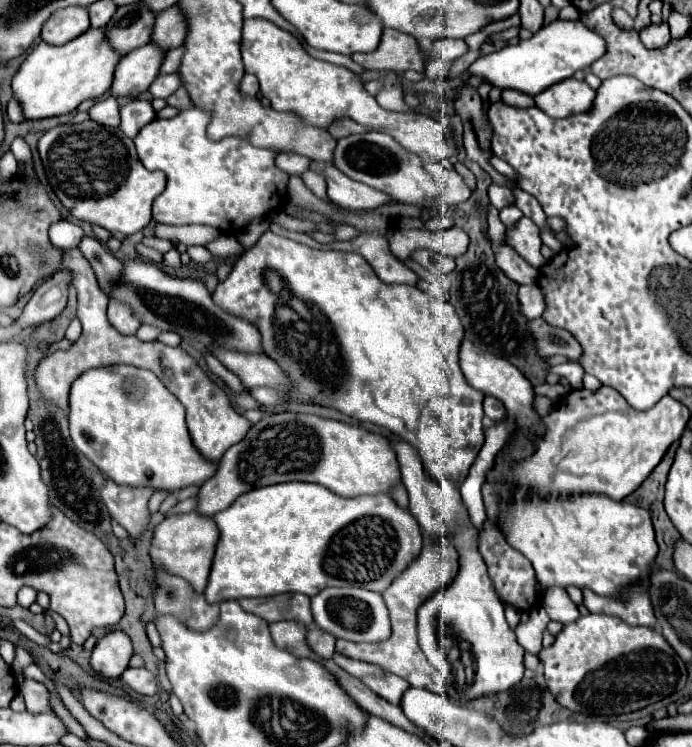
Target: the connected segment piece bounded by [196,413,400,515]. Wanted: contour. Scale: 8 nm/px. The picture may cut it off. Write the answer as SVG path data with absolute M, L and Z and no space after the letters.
M308 413L264 415L240 443L226 451L216 473L200 487L196 511L216 515L228 509L238 495L284 481L320 483L336 495L358 497L388 493L400 481L400 467L392 445L360 425Z

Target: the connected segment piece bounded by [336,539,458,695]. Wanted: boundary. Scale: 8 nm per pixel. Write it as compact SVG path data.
M434 541L424 545L420 557L416 561L412 561L412 565L408 565L408 569L404 573L400 573L400 577L382 593L382 597L386 599L386 607L390 611L390 623L392 623L392 635L380 643L352 643L352 641L344 641L338 639L336 641L336 651L352 657L352 659L360 659L366 663L374 663L380 665L382 669L406 679L412 687L424 687L430 691L436 691L440 695L446 695L446 687L444 685L436 685L432 679L432 671L430 671L430 663L424 657L422 649L418 647L418 639L416 639L416 611L418 607L432 597L444 583L452 581L454 573L456 573L456 551L448 541Z

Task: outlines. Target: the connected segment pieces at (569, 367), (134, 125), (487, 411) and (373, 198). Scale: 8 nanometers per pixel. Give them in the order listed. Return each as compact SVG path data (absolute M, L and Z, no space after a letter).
M569 361L568 363L552 366L548 369L548 374L550 373L566 377L573 389L581 389L583 387L582 379L585 372L577 362Z
M132 99L128 103L124 103L120 107L120 115L122 115L122 123L120 129L132 139L136 137L136 133L148 125L152 119L156 119L156 111L152 109L152 105L148 101L140 101L140 99Z
M486 395L486 399L484 399L484 415L486 415L488 421L496 423L496 421L502 421L506 417L506 409L504 409L502 401Z
M314 161L310 169L324 173L326 183L328 183L328 197L338 207L362 211L362 209L376 209L380 205L394 203L394 199L388 193L372 189L360 181L354 181L354 179L346 177L344 173L340 173L332 165L324 165L324 163Z

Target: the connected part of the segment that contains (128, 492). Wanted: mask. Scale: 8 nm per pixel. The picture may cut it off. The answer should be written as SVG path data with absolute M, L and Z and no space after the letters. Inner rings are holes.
M106 479L106 485L100 489L100 493L112 519L120 523L134 539L140 539L142 531L146 531L150 523L148 499L152 497L154 487L118 485Z

